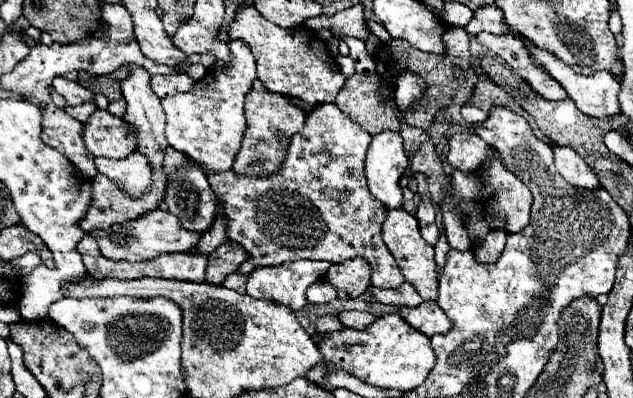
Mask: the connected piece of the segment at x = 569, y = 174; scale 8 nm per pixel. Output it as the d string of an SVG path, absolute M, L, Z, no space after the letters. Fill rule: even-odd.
M553 147L553 151L555 167L567 183L583 189L595 189L599 185L593 169L571 147Z

